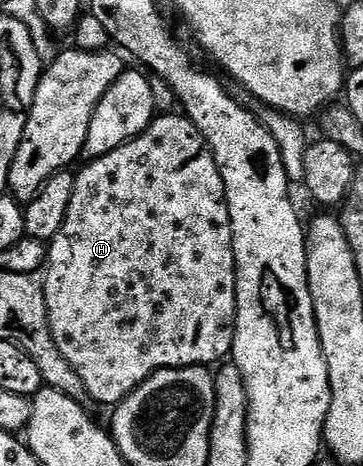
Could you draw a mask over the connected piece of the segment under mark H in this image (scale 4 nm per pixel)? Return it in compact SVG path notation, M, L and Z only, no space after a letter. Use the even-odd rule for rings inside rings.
M165 114L154 117L153 123L143 131L143 133L133 138L130 142L123 143L119 148L115 148L107 156L94 158L80 171L75 174L75 192L71 192L71 208L67 208L67 220L63 220L63 228L53 237L52 242L47 246L47 265L45 268L45 299L47 300L47 316L49 317L49 327L51 336L55 336L55 344L59 352L67 359L67 364L79 372L79 380L83 380L83 388L87 388L90 399L95 403L102 402L108 408L116 407L117 403L123 401L136 386L143 384L152 376L156 370L167 370L175 366L203 366L212 367L212 362L220 363L230 357L233 348L233 330L237 326L237 261L233 251L233 233L231 232L231 216L229 215L229 205L225 199L225 189L223 188L223 176L221 169L215 164L215 156L209 151L209 145L205 142L205 137L195 128L195 124L190 118L177 114Z

